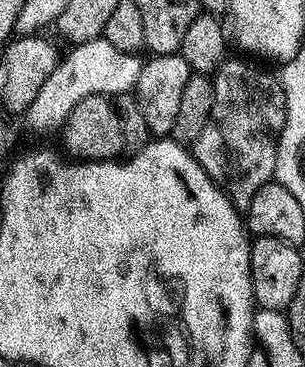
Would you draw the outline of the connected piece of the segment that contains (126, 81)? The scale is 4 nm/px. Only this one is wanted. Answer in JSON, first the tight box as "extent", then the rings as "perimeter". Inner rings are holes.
{"extent":[23,38,143,135],"perimeter":[[[105,38],[92,39],[86,43],[79,43],[68,48],[63,58],[58,62],[55,73],[43,81],[39,93],[35,93],[35,101],[26,107],[23,112],[25,123],[37,135],[49,135],[60,132],[65,126],[67,117],[83,97],[92,95],[108,95],[120,97],[132,92],[134,84],[137,83],[139,69],[143,59],[140,54],[123,52],[115,49],[111,42]]]}

